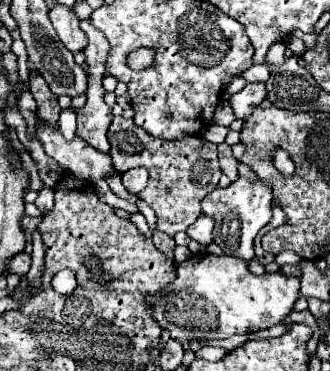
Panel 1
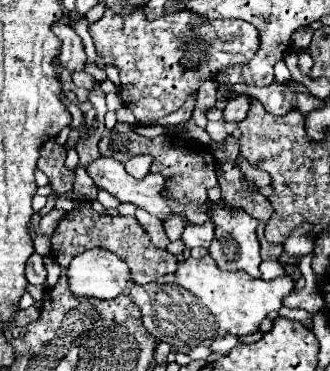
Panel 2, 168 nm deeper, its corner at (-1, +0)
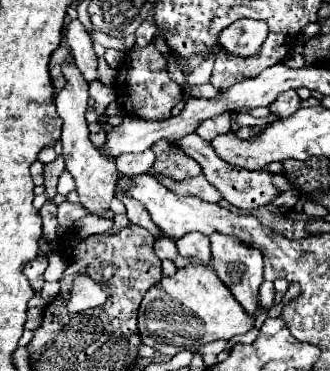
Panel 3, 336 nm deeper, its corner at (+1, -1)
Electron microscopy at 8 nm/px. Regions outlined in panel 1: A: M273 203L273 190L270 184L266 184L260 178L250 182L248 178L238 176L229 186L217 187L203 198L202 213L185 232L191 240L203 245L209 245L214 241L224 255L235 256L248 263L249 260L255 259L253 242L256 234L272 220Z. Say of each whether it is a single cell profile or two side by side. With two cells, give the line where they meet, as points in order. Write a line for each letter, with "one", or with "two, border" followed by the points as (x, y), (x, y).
A: two, border (202, 213), (206, 213), (214, 222), (212, 228), (213, 240)

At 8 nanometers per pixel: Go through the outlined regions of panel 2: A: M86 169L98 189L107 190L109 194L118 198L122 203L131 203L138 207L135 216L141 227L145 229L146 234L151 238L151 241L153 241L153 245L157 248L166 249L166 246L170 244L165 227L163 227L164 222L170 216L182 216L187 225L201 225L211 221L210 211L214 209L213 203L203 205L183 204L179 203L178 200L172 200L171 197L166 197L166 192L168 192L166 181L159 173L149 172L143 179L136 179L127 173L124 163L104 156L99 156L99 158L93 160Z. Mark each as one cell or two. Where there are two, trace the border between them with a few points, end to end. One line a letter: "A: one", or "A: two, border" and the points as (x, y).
A: two, border (138, 209), (145, 209), (163, 223)

